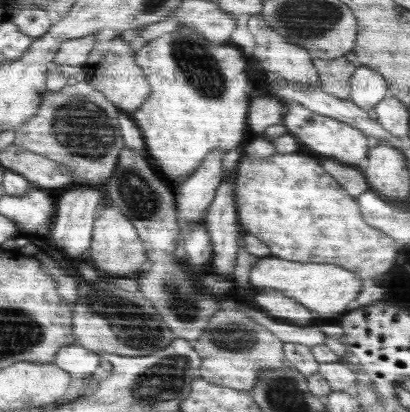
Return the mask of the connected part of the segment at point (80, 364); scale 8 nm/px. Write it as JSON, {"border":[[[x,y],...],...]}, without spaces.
{"border":[[[68,344],[66,350],[58,352],[58,356],[54,358],[53,363],[62,367],[62,370],[68,371],[72,378],[84,378],[88,374],[92,374],[100,365],[98,354],[88,352],[86,348],[78,346],[78,344]]]}

